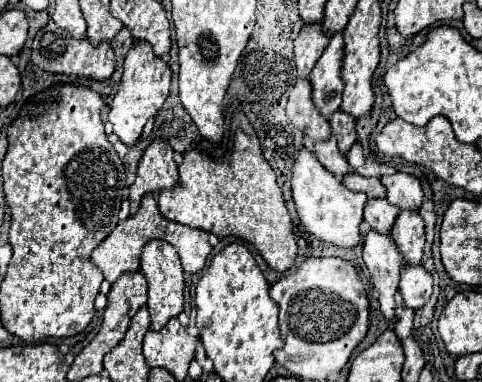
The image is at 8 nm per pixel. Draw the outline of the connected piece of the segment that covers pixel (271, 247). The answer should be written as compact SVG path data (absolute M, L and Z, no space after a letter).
M235 111L231 129L233 149L225 163L217 163L217 159L201 149L183 153L177 185L173 189L163 189L157 197L159 211L171 221L197 227L219 237L235 235L245 239L255 245L271 269L279 273L287 271L295 261L297 243L275 171L265 161L259 137L241 111Z

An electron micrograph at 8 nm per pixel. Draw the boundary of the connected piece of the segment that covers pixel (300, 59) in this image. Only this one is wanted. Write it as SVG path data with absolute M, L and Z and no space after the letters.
M303 25L303 29L295 39L295 67L299 79L309 77L313 65L321 57L327 43L329 37L323 33L321 25Z

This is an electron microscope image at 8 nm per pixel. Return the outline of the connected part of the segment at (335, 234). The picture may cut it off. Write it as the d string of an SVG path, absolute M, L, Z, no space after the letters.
M303 149L299 153L299 157L293 165L291 191L293 191L293 201L295 201L303 227L311 235L315 235L319 241L337 245L337 247L345 247L345 249L353 249L355 245L361 243L359 225L363 221L363 209L365 209L367 195L349 191L307 149Z

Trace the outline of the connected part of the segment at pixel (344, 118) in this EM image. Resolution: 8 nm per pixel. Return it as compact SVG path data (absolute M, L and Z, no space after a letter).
M337 111L337 113L333 113L333 117L329 119L329 123L331 123L331 133L337 137L337 145L339 145L341 155L347 155L349 149L353 147L353 143L357 141L355 119L349 117L343 111Z

